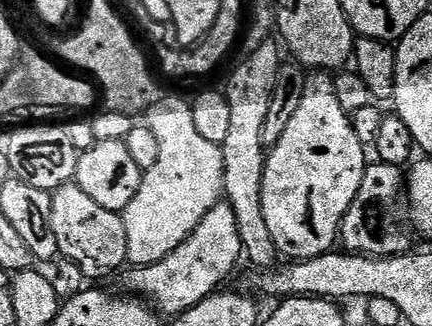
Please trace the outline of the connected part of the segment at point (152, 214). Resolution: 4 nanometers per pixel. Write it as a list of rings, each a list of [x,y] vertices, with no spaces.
[[[169,95],[162,96],[156,105],[148,109],[148,117],[149,133],[157,144],[157,158],[154,159],[150,169],[148,166],[144,170],[139,191],[135,199],[127,203],[123,214],[127,227],[128,264],[133,267],[154,265],[167,255],[171,255],[171,251],[175,251],[175,247],[179,247],[179,243],[183,243],[183,239],[187,239],[187,235],[191,235],[191,231],[199,227],[203,215],[207,215],[211,207],[222,204],[225,192],[221,147],[199,135],[195,127],[193,106],[188,100],[184,101],[181,97],[169,97]]]

